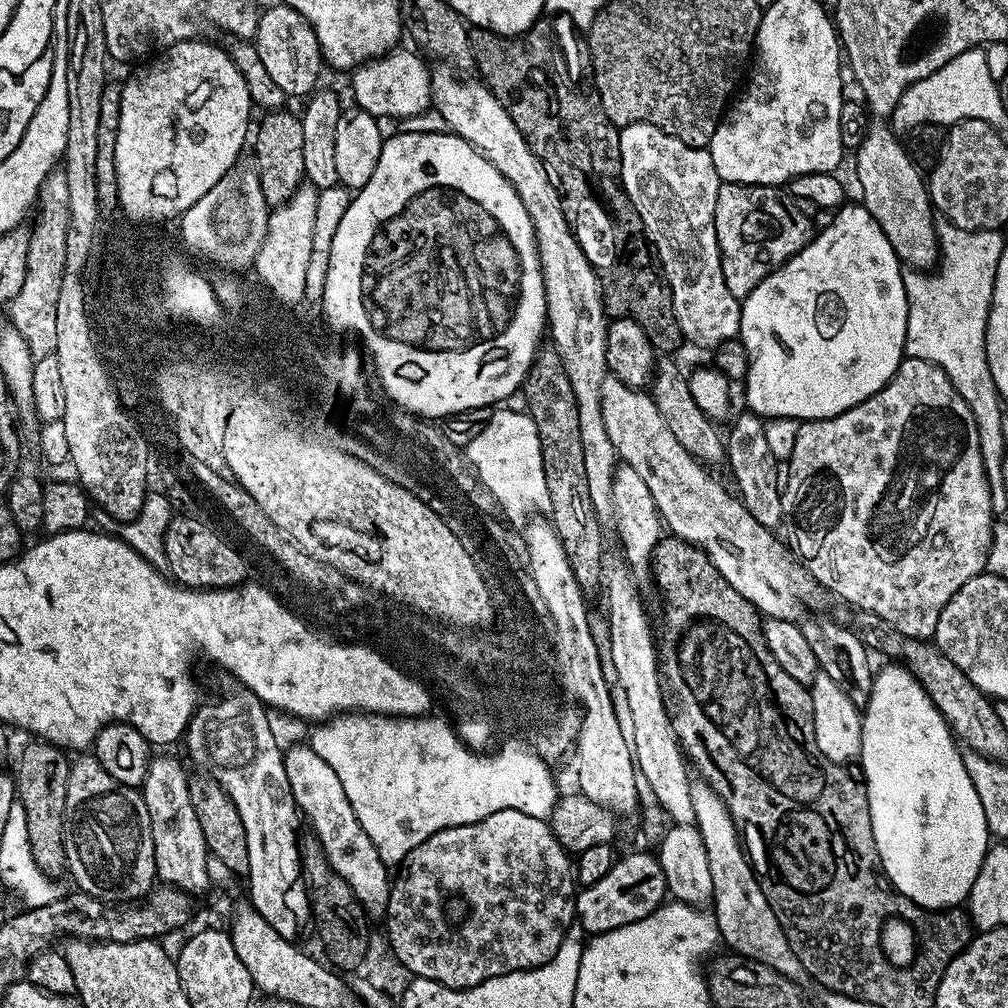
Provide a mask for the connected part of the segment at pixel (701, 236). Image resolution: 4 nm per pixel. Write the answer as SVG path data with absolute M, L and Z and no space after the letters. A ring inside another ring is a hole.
M627 124L625 128L619 129L618 142L624 147L624 180L628 180L628 189L632 192L632 197L636 200L636 205L640 212L644 212L646 230L648 231L649 243L653 246L660 258L660 264L664 270L664 276L668 282L670 293L668 298L672 301L672 312L675 314L676 324L680 328L683 339L690 341L694 345L706 350L723 345L727 340L735 339L739 335L741 322L741 301L739 297L730 293L730 288L726 286L725 274L722 270L720 244L717 242L716 230L716 195L722 183L720 176L714 170L712 155L708 153L707 148L692 148L689 144L684 144L676 136L662 131L658 126L653 124Z

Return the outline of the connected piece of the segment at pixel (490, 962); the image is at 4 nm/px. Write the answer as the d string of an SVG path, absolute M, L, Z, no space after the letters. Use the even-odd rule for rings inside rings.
M513 808L498 810L473 824L459 824L453 828L443 828L440 832L434 833L433 836L416 845L414 850L410 850L410 854L404 859L403 864L399 865L398 872L400 872L400 877L398 875L395 877L392 893L388 899L388 911L386 913L386 921L388 920L387 942L398 962L411 972L413 977L430 978L442 986L459 989L473 988L495 976L505 976L507 972L526 971L529 968L540 967L555 957L558 948L562 946L568 928L577 919L576 894L578 884L574 879L574 864L569 853L559 844L559 840L552 832L552 826L548 820L539 820L530 814L522 814L522 810L514 810ZM451 896L461 896L468 903L468 917L457 928L452 925L452 920L448 917L447 910L444 909Z

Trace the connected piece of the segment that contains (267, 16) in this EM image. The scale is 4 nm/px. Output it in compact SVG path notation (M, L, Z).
M280 2L273 8L265 7L261 11L254 33L254 43L266 71L288 98L304 95L307 97L317 87L316 79L320 76L320 64L322 65L320 43L314 34L312 23L287 2Z

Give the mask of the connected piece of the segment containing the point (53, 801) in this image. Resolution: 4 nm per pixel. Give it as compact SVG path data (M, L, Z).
M37 739L36 744L28 744L20 756L20 765L15 772L16 794L18 802L26 810L26 834L30 834L30 854L34 854L34 862L49 878L56 878L60 871L64 872L67 860L67 850L64 845L64 815L66 814L67 778L70 756L65 749L46 740Z

